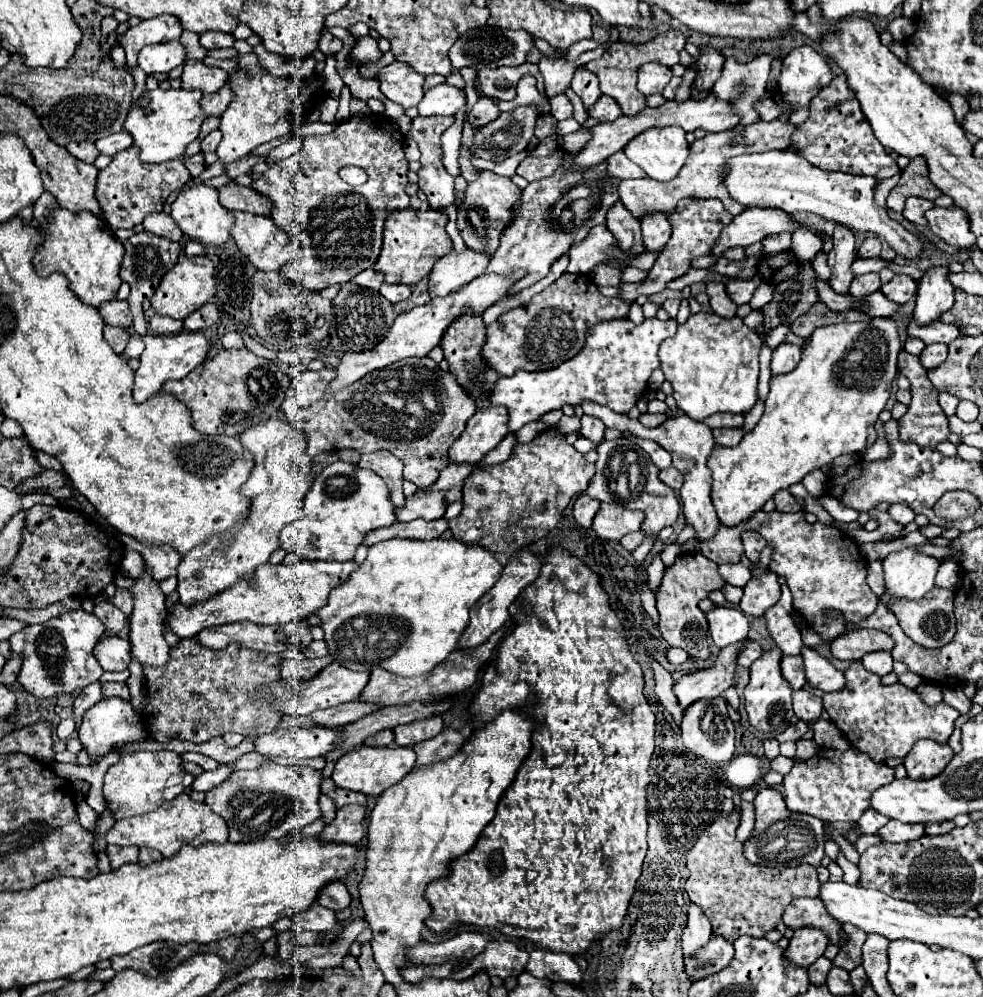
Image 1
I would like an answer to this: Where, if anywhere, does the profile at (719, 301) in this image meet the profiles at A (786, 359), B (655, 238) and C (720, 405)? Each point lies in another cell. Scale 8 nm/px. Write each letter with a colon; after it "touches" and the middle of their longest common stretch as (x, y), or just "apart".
A: apart
B: apart
C: touches (720, 315)

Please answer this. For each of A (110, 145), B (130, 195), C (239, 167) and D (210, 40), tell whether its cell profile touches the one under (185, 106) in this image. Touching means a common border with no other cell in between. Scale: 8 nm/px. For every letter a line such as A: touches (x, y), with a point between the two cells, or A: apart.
A: touches (130, 135)
B: touches (151, 162)
C: apart
D: apart

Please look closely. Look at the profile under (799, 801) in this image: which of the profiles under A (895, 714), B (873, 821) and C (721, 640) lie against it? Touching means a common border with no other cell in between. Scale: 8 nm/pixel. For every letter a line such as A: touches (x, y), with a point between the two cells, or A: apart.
A: touches (867, 754)
B: touches (862, 813)
C: apart

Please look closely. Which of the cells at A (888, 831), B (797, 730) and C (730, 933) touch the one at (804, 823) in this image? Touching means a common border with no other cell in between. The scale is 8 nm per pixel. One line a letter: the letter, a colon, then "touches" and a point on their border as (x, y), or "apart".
A: apart
B: apart
C: touches (774, 867)

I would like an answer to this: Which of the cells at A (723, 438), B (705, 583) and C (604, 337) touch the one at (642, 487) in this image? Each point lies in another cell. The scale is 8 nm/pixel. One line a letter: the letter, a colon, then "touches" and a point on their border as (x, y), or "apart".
A: apart
B: apart
C: apart

